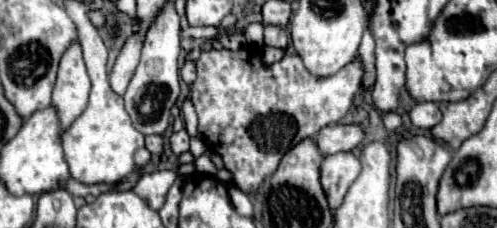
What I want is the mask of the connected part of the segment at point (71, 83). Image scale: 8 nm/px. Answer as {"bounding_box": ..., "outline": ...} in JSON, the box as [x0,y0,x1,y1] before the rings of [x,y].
{"bounding_box":[52,42,90,130],"outline":[[[78,42],[70,44],[64,52],[58,68],[58,80],[52,94],[52,104],[58,106],[62,130],[82,114],[90,92],[90,78],[82,60],[82,48]]]}

